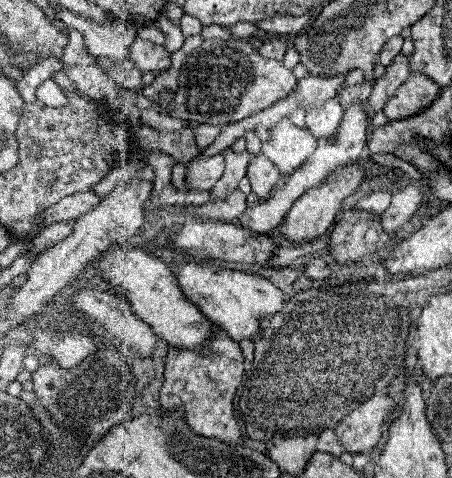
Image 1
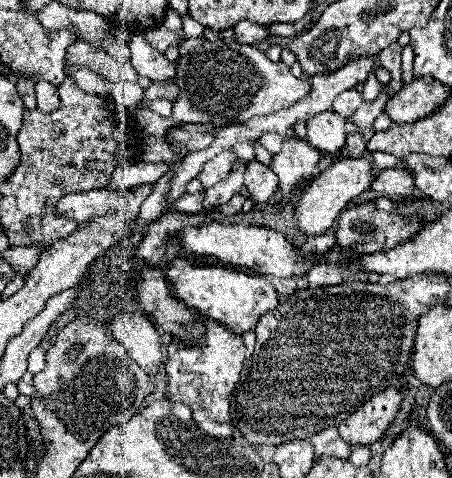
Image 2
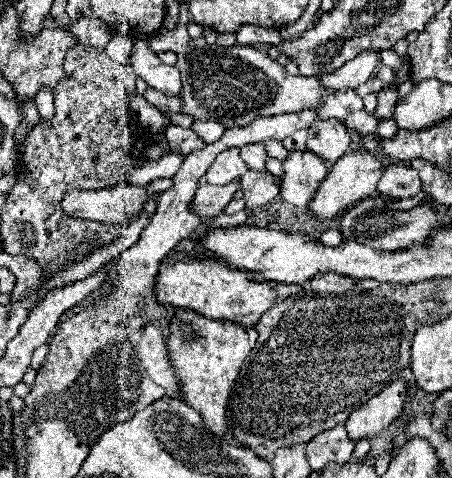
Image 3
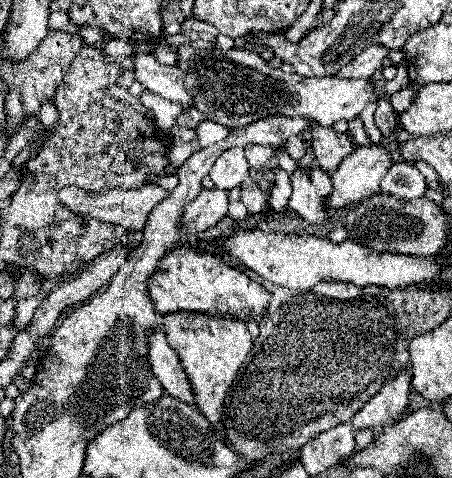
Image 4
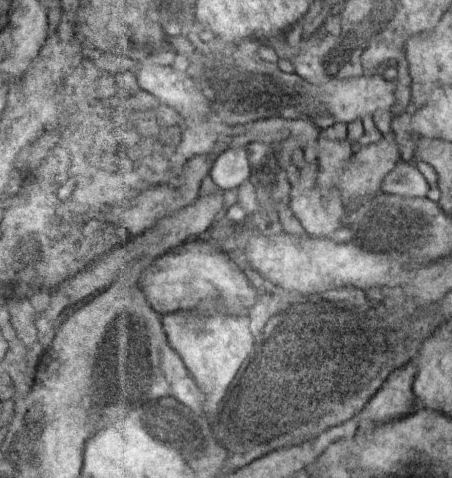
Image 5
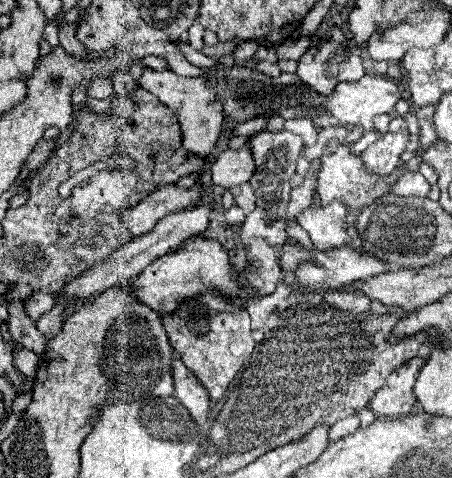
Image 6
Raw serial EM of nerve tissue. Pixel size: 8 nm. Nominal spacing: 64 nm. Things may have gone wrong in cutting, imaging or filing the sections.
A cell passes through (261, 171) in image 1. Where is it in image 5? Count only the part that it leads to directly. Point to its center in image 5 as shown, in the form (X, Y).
(247, 194)

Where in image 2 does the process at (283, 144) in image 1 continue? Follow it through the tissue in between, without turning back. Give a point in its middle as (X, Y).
(298, 160)

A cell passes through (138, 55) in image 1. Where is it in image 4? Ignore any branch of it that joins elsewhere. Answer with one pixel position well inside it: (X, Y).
(166, 81)

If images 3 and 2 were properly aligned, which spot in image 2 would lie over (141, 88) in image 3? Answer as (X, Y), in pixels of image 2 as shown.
(141, 88)

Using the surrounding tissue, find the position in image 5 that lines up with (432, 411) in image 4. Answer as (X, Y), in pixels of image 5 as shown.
(432, 411)

